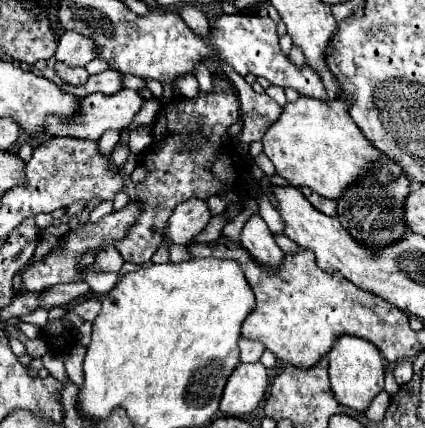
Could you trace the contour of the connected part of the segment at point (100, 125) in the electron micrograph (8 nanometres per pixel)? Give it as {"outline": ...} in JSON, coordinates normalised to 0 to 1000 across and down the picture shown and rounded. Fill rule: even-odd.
{"outline":[[[282,210],[264,224],[245,220],[207,220],[202,229],[188,229],[188,280],[169,280],[169,290],[141,290],[132,271],[113,271],[113,318],[118,322],[202,322],[202,327],[231,327],[249,304],[287,304],[292,294],[306,294],[320,262],[334,252],[339,234],[320,210]]]}

